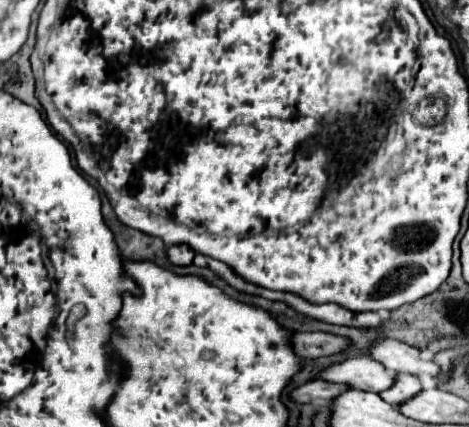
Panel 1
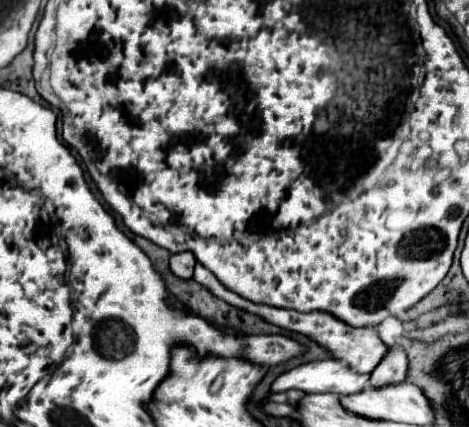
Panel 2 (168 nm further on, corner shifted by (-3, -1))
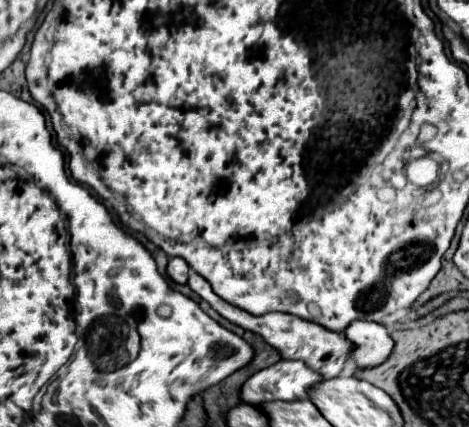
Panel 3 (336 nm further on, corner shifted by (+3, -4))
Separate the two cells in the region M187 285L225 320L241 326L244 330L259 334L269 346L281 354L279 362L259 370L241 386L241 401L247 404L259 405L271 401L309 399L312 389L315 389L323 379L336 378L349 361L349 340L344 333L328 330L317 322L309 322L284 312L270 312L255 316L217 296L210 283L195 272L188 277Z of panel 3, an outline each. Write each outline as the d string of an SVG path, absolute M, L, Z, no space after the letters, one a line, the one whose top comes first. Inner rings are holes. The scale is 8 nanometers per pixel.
M192 272L190 277L188 277L187 285L194 293L200 295L201 298L208 302L209 306L216 310L220 316L223 316L225 320L241 326L244 330L259 334L269 346L272 346L281 354L281 359L301 360L309 368L320 373L323 379L336 378L344 370L349 361L349 340L344 333L328 330L328 328L320 326L317 322L309 322L284 312L270 312L255 316L248 313L247 310L242 310L239 306L234 306L220 298L220 296L217 296L212 290L210 283L195 272Z
M280 359L276 364L259 370L241 386L241 401L247 404L264 404L271 401L292 401L309 399L312 389L315 389L323 377L301 360Z

